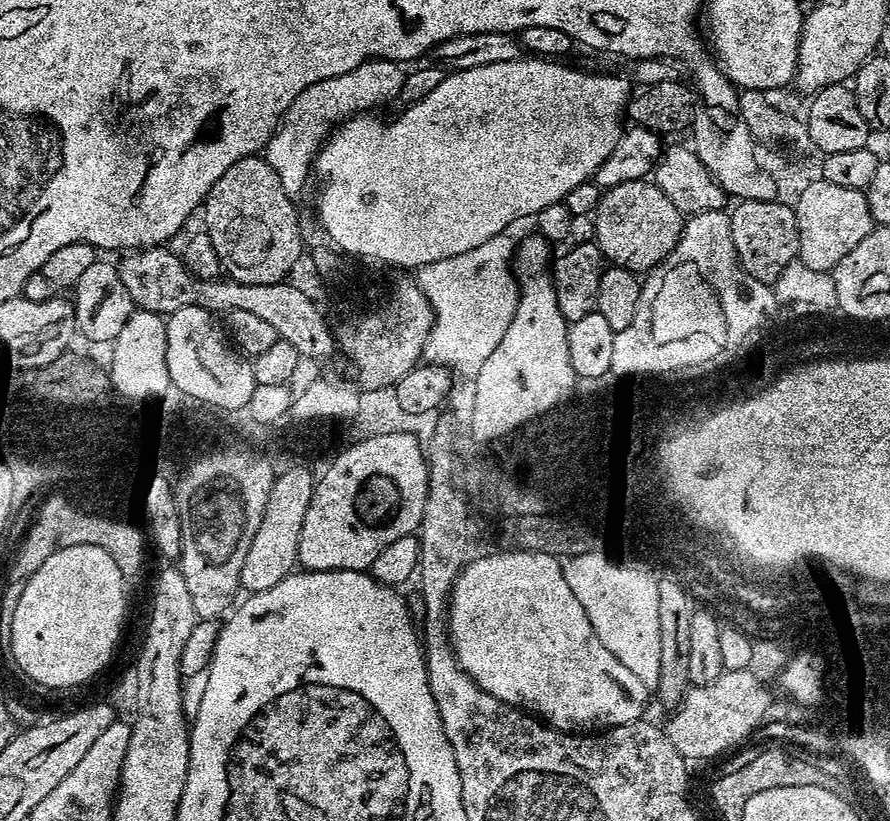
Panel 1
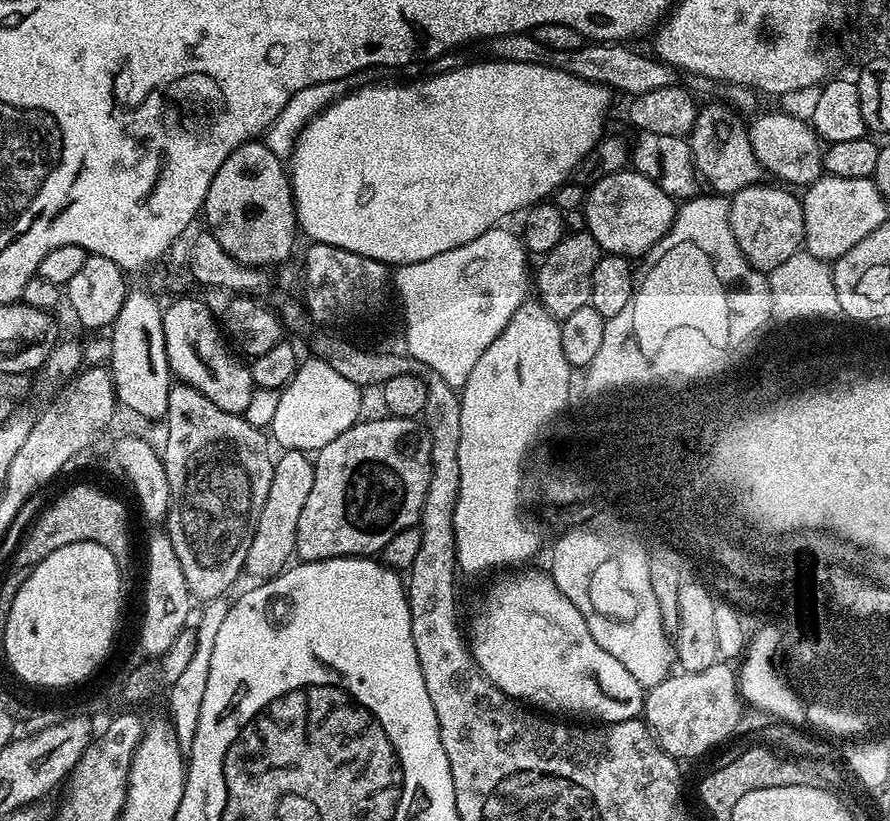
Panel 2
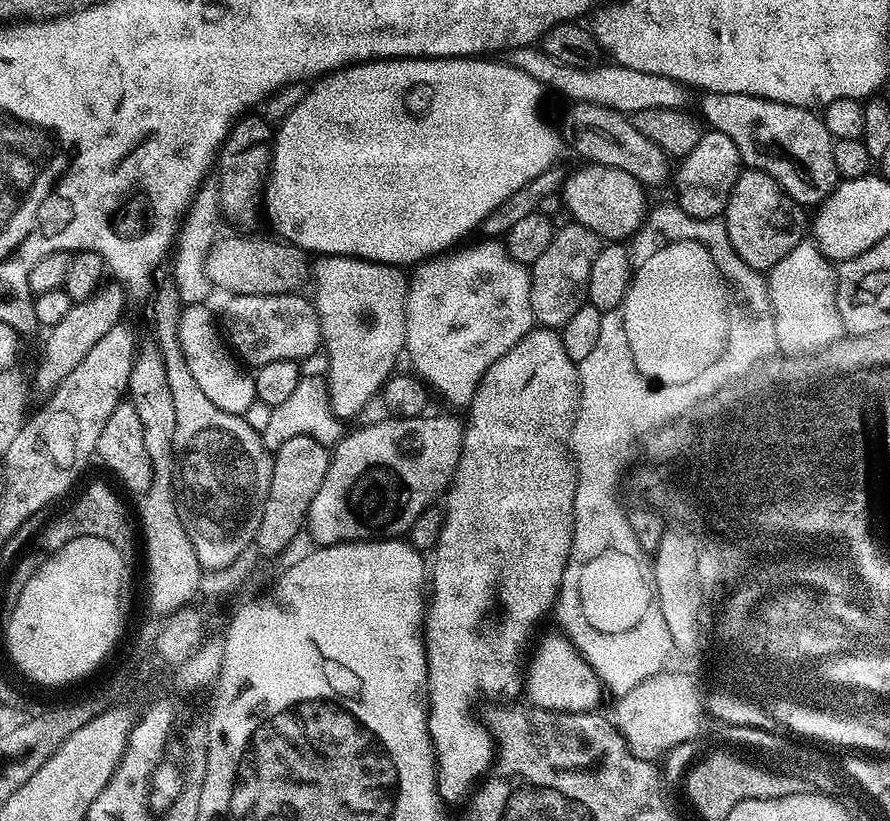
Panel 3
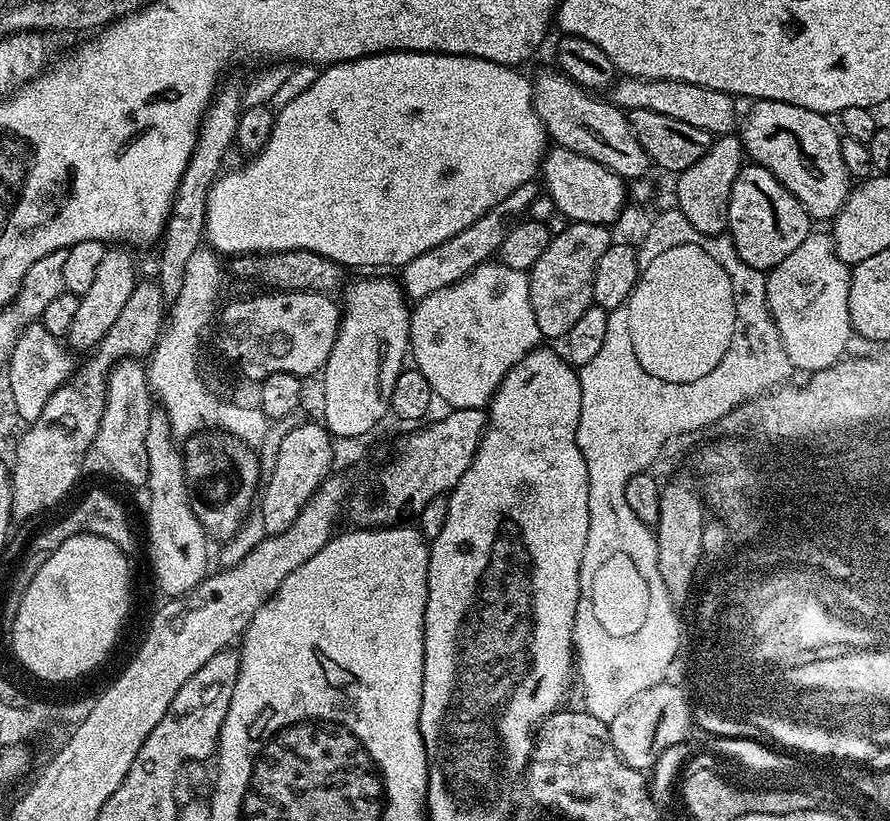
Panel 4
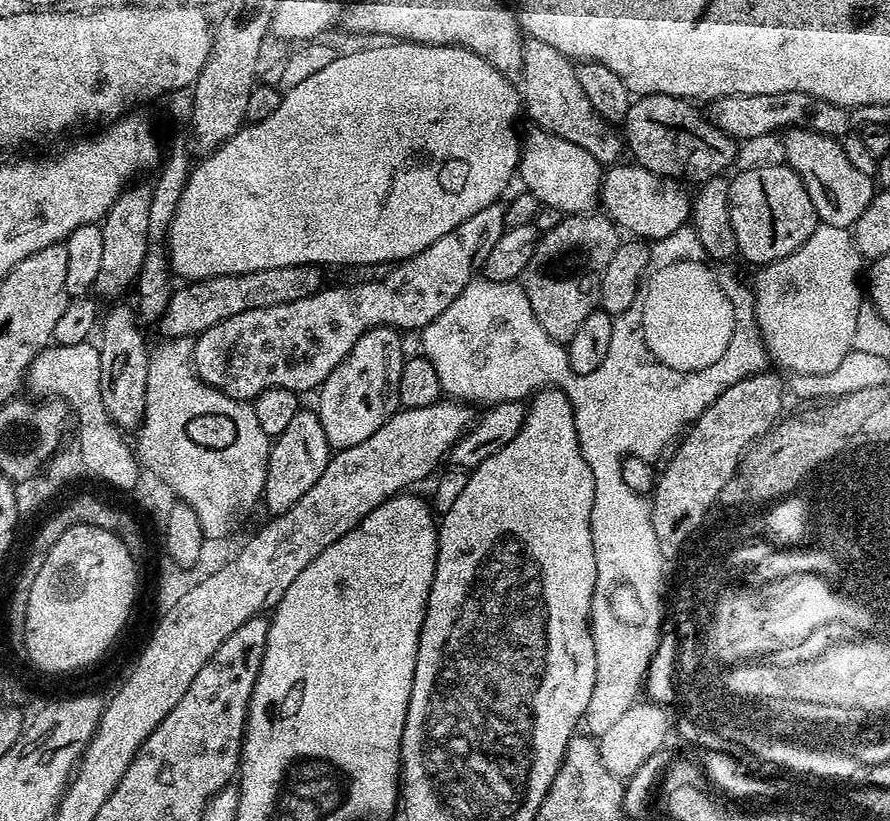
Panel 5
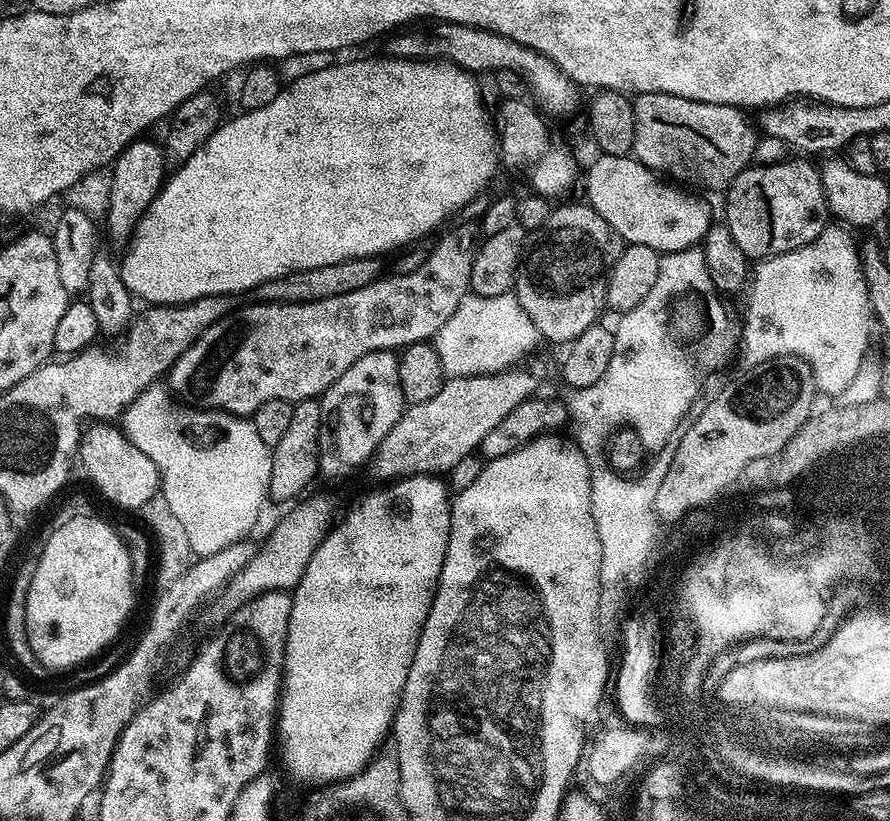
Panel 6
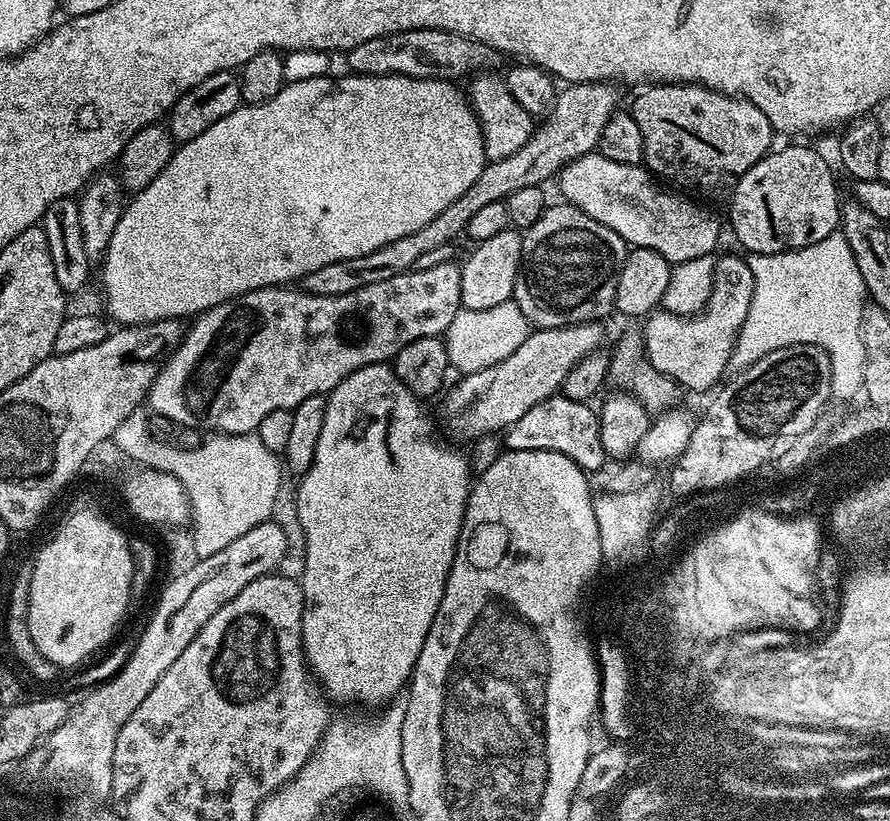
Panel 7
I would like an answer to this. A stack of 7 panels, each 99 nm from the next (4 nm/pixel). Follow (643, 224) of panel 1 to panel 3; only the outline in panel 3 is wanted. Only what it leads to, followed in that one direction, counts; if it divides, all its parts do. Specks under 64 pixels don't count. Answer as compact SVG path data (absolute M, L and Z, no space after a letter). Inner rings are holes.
M585 163L578 172L573 171L564 183L562 195L564 207L568 208L573 215L575 223L586 226L598 234L604 242L624 242L633 237L641 229L645 221L646 213L649 211L650 203L644 197L645 185L638 181L626 170L614 170L614 166L602 166L601 164Z

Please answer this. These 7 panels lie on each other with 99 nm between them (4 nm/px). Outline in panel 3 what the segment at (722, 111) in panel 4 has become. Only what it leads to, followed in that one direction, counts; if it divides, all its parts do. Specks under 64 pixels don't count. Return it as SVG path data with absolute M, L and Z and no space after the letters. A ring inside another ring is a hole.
M535 45L507 48L499 53L498 59L504 65L522 70L541 86L550 90L552 88L573 103L602 106L628 116L638 110L677 108L683 105L683 87L665 75L646 74L645 71L630 70L629 67L617 64L595 64L591 68L570 67L550 58Z

